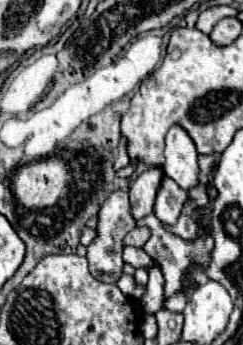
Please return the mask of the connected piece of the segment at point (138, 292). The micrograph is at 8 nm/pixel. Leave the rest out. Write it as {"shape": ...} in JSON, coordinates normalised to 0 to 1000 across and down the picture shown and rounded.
{"shape":[[[506,791],[498,797],[498,809],[481,814],[481,832],[498,838],[498,843],[514,843],[523,849],[523,861],[564,861],[564,867],[580,867],[588,855],[597,855],[597,832],[588,826],[572,826],[564,814],[556,814],[556,803],[547,797],[523,797],[523,791]]]}

